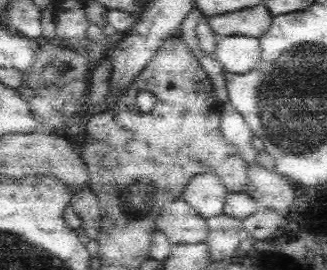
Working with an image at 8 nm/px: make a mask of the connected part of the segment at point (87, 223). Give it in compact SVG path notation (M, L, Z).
M90 185L73 195L70 199L70 206L80 216L80 231L84 231L90 240L96 240L99 236L102 214L100 213L98 196L92 192Z

